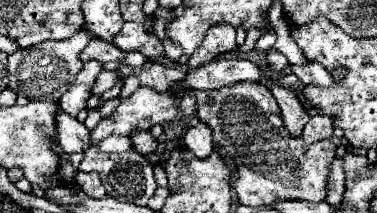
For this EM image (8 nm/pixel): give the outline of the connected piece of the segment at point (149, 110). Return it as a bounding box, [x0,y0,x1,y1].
[90,87,178,145]

